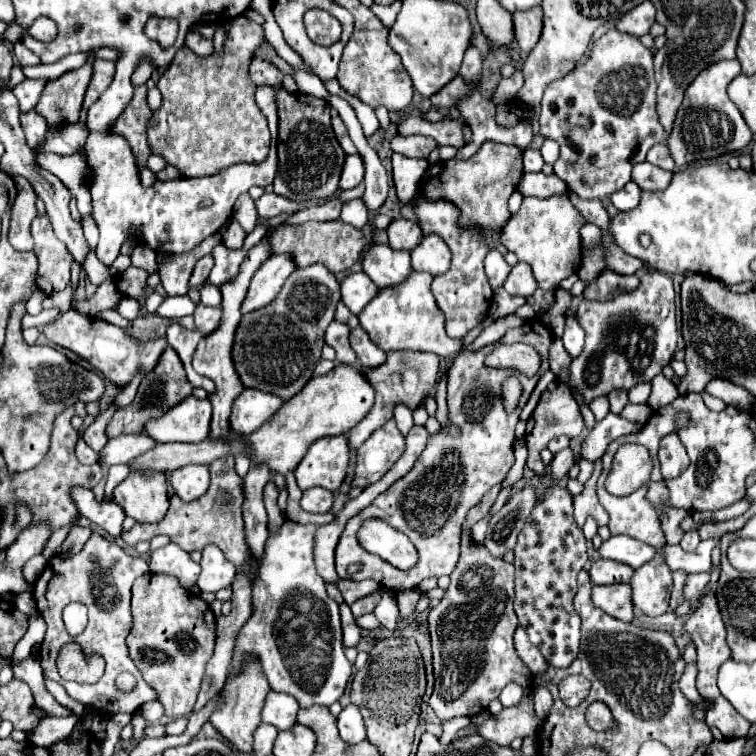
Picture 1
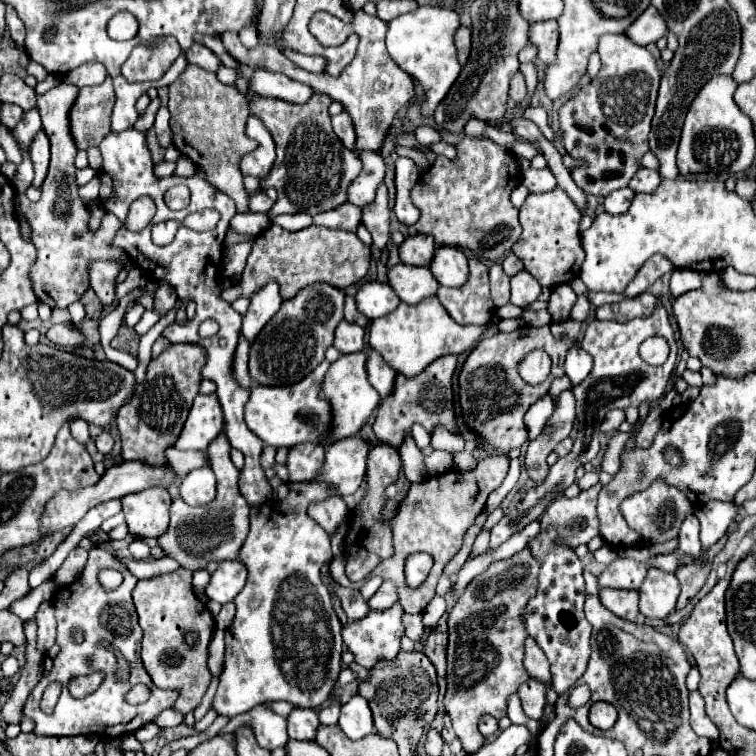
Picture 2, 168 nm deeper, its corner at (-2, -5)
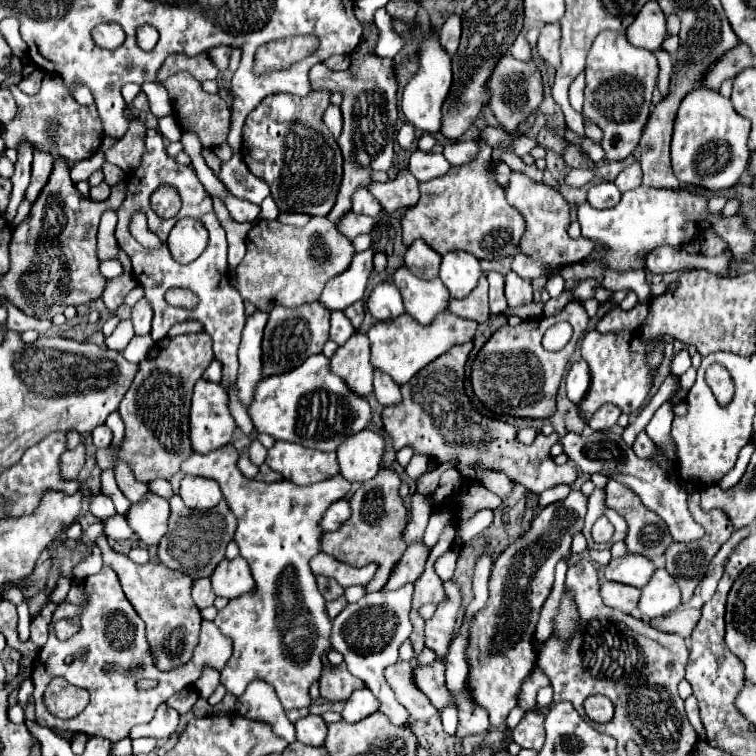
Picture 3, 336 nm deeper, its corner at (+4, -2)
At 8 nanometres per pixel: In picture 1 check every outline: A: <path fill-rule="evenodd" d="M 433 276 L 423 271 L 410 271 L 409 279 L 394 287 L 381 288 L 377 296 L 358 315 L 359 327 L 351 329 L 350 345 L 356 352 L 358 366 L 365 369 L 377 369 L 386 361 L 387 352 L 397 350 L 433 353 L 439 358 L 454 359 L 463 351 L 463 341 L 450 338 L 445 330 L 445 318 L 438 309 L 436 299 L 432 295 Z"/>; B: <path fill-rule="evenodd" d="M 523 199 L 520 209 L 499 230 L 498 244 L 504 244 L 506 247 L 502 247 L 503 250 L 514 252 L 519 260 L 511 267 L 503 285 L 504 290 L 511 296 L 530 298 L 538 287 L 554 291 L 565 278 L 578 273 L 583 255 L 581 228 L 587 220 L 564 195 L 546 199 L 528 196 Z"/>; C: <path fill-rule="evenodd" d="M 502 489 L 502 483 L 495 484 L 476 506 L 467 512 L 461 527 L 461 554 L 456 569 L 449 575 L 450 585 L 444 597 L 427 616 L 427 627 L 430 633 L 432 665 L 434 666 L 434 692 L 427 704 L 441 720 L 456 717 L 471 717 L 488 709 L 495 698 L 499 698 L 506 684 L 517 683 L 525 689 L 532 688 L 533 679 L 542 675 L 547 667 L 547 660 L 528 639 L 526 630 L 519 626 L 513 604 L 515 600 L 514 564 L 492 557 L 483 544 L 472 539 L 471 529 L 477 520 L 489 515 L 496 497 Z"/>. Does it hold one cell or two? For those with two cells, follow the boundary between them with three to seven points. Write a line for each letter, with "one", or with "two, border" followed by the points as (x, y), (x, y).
A: two, border (359, 327), (372, 340), (386, 352)
B: two, border (519, 261), (524, 261), (529, 266), (538, 286)
C: two, border (518, 626), (515, 628), (512, 636), (513, 647), (534, 677)

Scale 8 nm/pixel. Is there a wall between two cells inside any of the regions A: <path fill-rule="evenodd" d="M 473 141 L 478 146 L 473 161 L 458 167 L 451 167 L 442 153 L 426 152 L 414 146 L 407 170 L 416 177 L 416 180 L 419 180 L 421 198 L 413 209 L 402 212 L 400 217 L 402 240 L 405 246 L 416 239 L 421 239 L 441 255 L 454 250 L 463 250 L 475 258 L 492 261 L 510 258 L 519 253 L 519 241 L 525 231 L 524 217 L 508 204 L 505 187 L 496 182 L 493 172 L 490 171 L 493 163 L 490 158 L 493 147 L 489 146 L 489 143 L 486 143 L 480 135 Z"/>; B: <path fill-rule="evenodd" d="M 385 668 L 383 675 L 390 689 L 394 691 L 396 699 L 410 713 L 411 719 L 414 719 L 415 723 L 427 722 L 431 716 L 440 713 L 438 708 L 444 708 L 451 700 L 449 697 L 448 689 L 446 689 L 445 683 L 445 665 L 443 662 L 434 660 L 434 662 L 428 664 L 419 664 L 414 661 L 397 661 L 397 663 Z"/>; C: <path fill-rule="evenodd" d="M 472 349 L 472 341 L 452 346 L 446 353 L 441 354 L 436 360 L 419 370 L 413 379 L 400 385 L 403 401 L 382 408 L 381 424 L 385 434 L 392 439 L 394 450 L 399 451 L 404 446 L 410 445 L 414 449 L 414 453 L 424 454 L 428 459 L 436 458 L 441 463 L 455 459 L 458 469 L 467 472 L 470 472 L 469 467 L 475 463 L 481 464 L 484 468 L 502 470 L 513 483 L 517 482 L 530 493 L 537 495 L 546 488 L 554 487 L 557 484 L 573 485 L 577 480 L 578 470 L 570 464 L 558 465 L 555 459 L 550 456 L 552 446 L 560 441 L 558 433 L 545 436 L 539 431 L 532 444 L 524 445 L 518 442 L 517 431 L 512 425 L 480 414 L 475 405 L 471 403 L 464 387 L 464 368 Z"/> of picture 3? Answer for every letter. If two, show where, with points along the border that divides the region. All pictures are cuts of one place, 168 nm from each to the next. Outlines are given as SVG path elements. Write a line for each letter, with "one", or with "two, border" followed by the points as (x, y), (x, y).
A: two, border (451, 167), (441, 175), (419, 182)
B: two, border (414, 662), (411, 667), (411, 680), (433, 706)
C: one

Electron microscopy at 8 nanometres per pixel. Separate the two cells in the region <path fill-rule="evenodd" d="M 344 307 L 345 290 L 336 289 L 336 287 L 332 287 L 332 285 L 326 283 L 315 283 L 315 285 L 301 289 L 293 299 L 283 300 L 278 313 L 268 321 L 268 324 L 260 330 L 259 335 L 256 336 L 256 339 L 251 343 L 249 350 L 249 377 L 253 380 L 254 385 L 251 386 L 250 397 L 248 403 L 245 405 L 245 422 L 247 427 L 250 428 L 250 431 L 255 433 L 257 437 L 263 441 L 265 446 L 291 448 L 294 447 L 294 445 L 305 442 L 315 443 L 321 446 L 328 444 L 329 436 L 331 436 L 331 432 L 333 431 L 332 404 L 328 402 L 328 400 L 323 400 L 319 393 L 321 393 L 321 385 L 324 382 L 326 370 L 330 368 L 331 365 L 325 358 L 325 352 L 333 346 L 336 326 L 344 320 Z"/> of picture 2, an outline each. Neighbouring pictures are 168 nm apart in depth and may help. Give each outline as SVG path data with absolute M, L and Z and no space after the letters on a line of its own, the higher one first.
M315 283L301 289L293 299L283 300L280 310L268 324L260 330L249 350L249 377L260 385L283 386L293 385L304 379L325 359L325 352L335 338L336 326L344 320L345 290L336 289L326 283Z
M325 358L304 379L293 385L271 386L254 383L245 405L245 422L265 446L291 448L299 443L328 444L333 431L332 404L321 398L321 385L331 363Z

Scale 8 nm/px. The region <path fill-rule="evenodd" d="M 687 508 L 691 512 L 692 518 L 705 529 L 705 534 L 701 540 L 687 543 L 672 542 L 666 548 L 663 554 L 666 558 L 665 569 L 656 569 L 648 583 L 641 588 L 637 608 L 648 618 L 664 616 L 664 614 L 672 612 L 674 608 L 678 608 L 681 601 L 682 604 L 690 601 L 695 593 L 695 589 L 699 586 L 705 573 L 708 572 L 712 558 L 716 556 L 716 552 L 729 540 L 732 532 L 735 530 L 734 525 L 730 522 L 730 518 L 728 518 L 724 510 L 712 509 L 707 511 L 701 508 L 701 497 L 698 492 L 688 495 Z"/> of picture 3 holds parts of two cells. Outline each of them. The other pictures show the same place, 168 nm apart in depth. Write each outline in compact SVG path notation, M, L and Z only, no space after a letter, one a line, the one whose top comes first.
M698 492L688 495L687 508L691 512L692 518L705 529L705 534L701 540L687 543L672 542L663 554L666 558L665 569L674 578L674 581L679 586L679 590L681 590L682 604L686 604L693 597L695 589L710 568L712 558L716 556L716 552L729 540L732 532L735 530L734 525L730 522L730 518L728 518L724 510L712 509L707 511L701 508L701 497Z
M656 569L650 580L641 588L637 608L648 616L656 618L672 612L681 602L681 590L666 569Z

